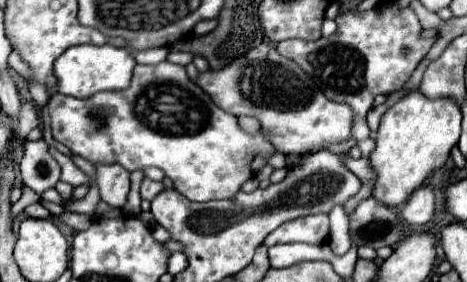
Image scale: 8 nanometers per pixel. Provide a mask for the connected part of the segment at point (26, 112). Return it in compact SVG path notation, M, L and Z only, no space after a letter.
M23 102L23 114L19 114L19 136L23 138L23 142L25 142L25 136L33 128L37 128L37 124L39 124L39 118L37 118L33 106L29 102Z

